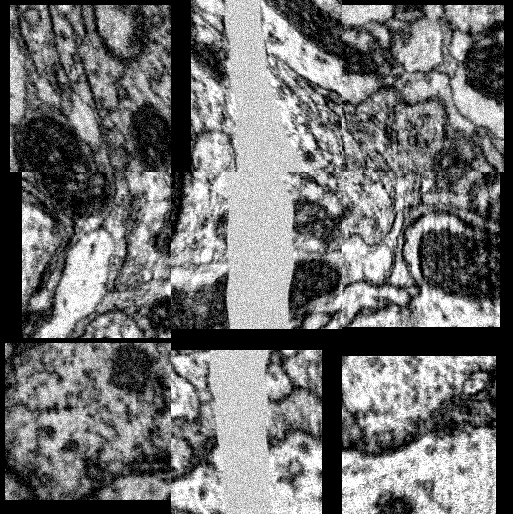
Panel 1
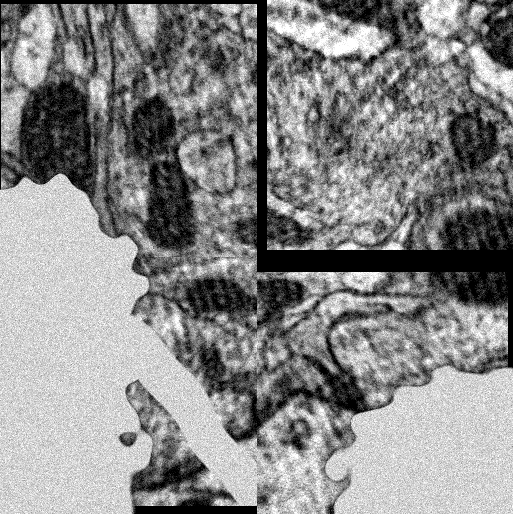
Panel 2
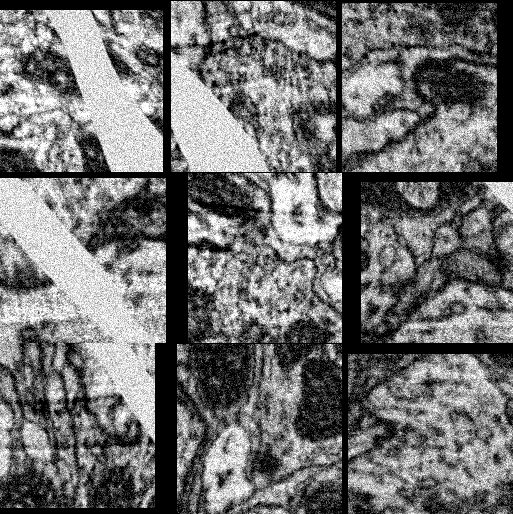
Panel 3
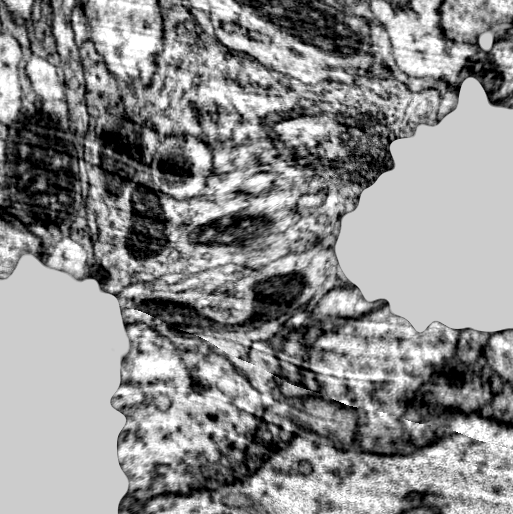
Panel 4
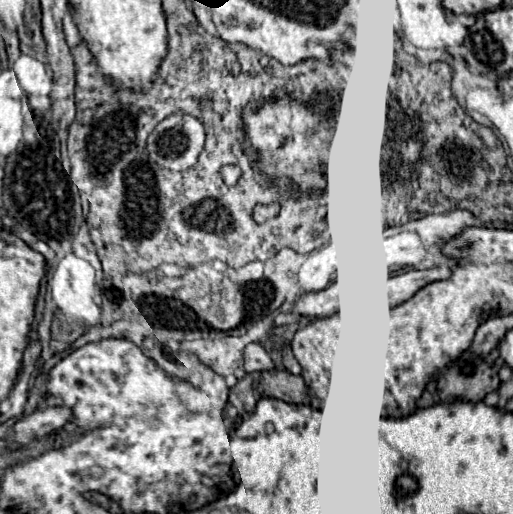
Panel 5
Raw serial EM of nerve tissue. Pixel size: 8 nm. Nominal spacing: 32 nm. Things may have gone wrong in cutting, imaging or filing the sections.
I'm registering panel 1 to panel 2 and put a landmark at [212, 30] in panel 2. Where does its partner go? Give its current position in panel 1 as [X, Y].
[197, 25]

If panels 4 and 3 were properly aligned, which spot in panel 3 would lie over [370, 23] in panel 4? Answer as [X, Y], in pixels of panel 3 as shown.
[254, 182]

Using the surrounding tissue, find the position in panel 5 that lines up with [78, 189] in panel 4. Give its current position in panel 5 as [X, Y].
[78, 206]

